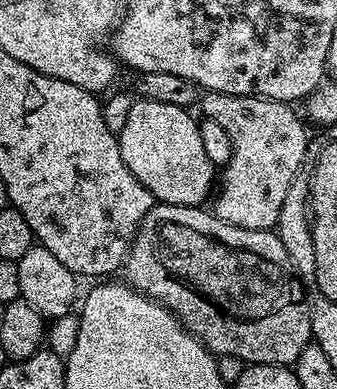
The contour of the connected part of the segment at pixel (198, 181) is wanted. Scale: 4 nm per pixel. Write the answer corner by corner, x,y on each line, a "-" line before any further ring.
141,98
140,100
137,100
137,103
135,103
129,111
126,112
125,123
122,124
121,130
119,126
119,141
121,143
123,164
127,164
127,168
131,168
135,180
139,180
139,184
143,184
143,188
147,188
147,192
151,192
158,203
166,206
201,206
202,203
204,203
204,198
207,197
206,199
208,199
215,190
215,167
211,164
211,160
207,160
207,152
203,149
203,140
199,138
198,119
196,117
193,119
189,113
190,111
183,106
176,106
175,104
159,104
159,100
147,100
146,98

